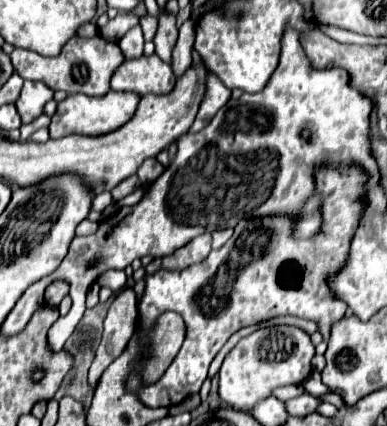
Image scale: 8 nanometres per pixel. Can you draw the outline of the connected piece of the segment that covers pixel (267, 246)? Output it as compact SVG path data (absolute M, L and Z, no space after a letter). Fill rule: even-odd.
M343 162L315 166L313 176L315 192L321 196L319 210L323 218L315 236L307 240L295 238L295 216L291 214L241 220L233 236L219 250L213 250L205 262L181 272L159 270L145 280L147 288L139 302L143 322L151 324L161 312L171 310L183 316L186 326L181 350L159 382L143 388L137 376L129 380L129 390L135 392L145 406L177 406L191 394L197 394L207 378L211 360L239 328L291 314L317 322L323 338L329 338L331 324L343 318L347 310L345 302L337 300L329 288L329 278L337 276L347 264L349 244L367 202L367 174L355 162Z

